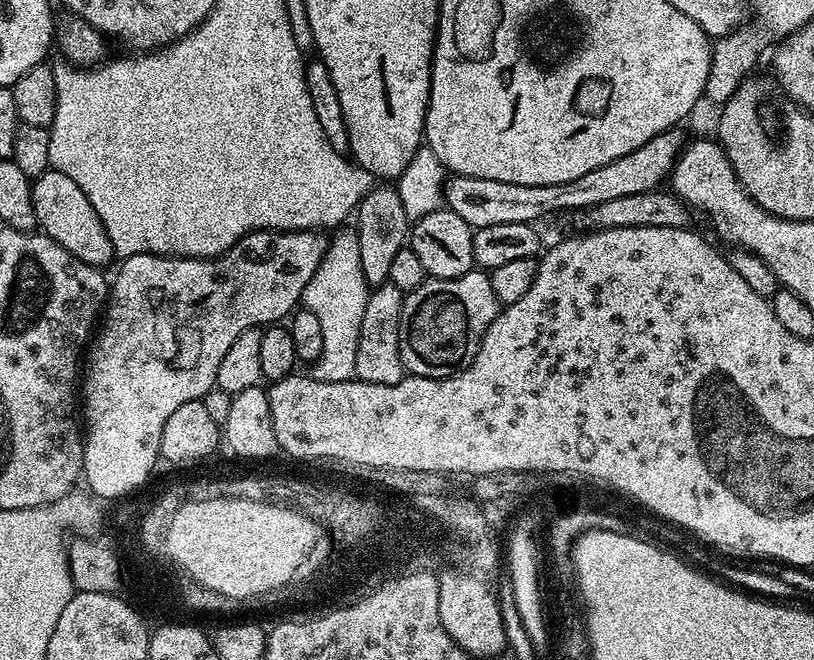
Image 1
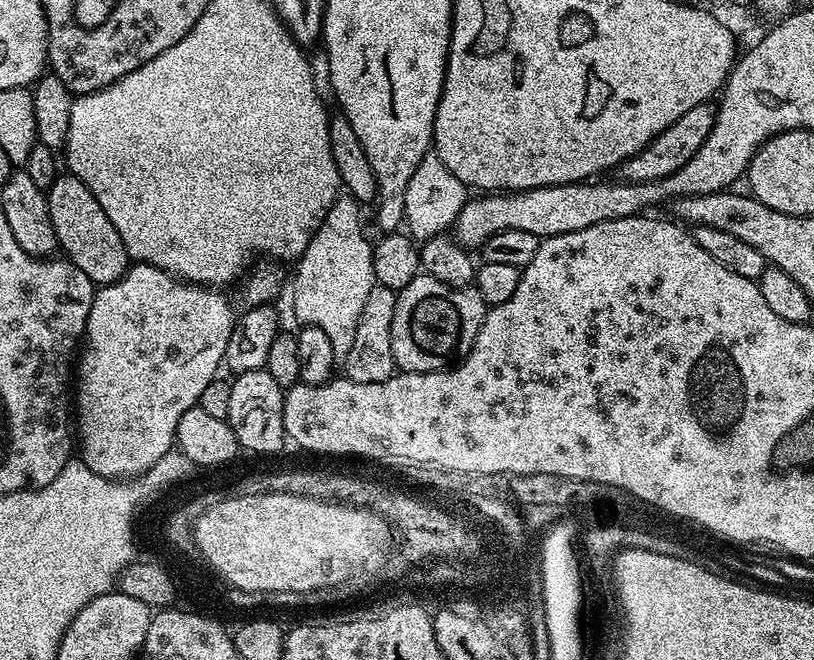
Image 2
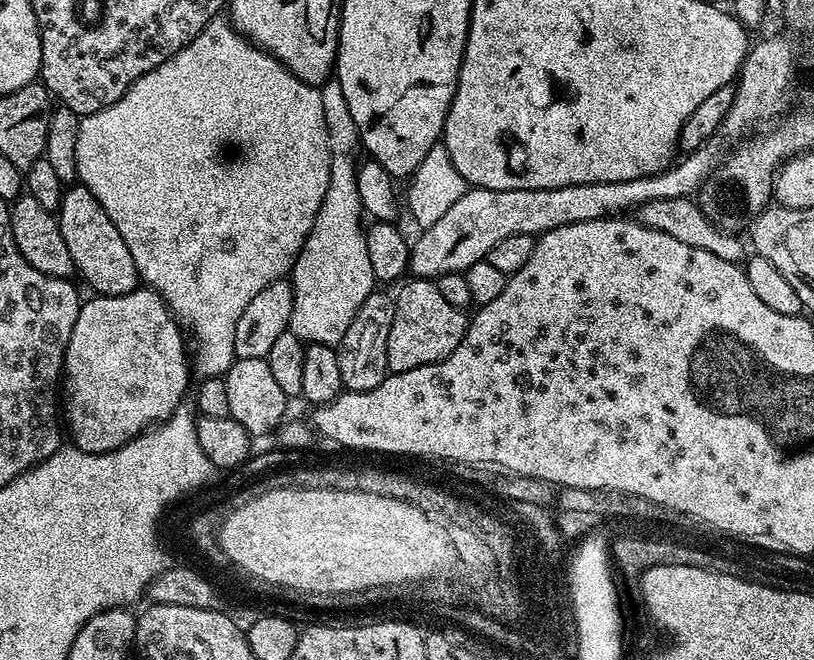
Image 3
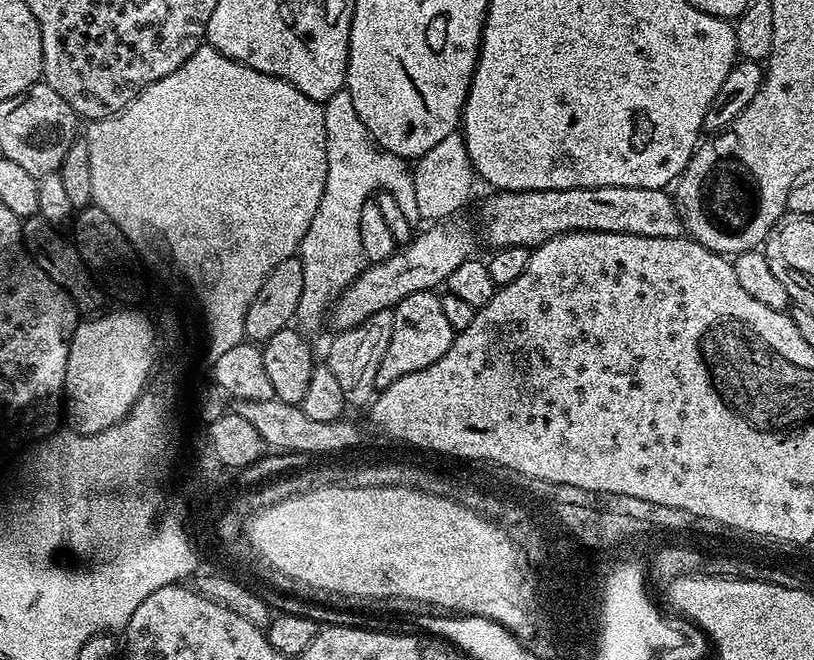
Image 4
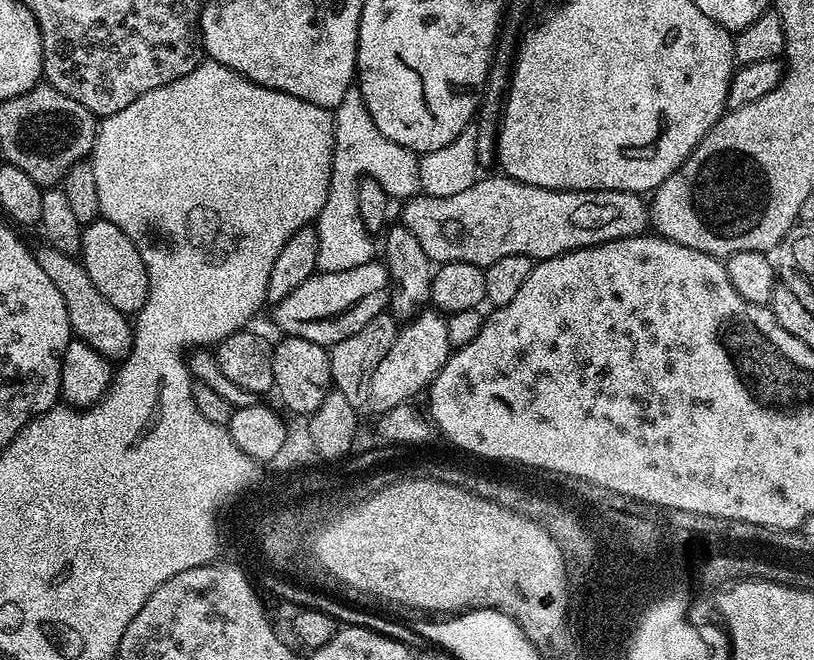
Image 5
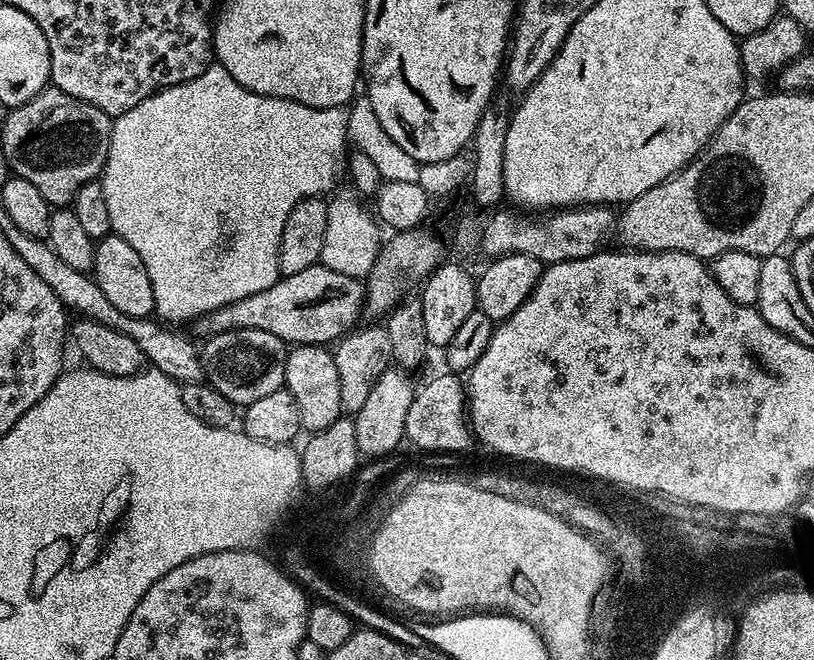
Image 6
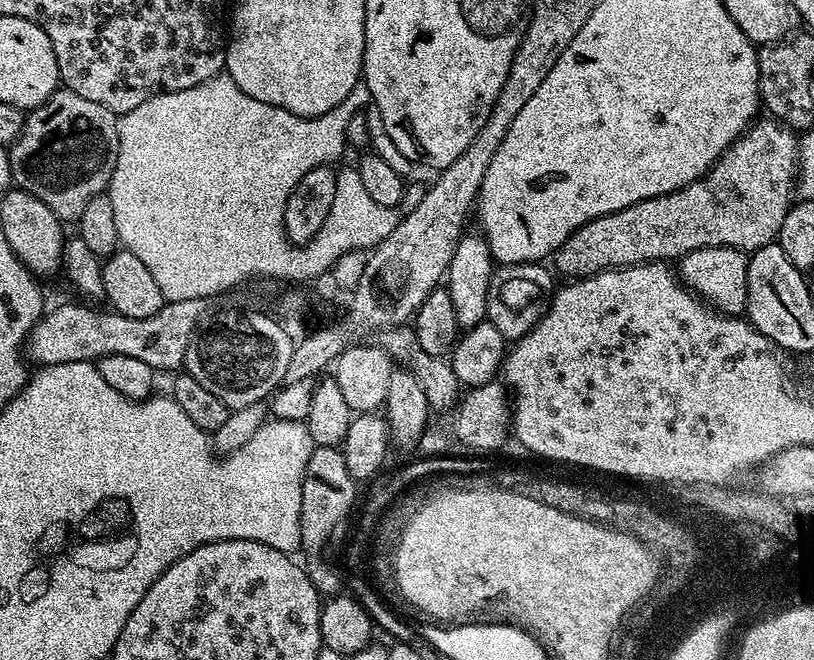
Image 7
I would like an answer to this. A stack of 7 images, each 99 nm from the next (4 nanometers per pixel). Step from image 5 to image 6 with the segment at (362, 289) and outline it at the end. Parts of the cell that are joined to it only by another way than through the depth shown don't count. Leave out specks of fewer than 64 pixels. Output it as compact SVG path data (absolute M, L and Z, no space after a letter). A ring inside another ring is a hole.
M318 263L306 266L306 270L298 274L281 276L274 286L270 286L270 290L258 290L258 294L250 294L205 316L197 316L195 335L207 338L235 328L245 328L266 330L266 334L274 334L288 346L328 346L357 327L356 319L364 312L365 295L365 285L357 277L338 274L338 270L330 270L325 264Z

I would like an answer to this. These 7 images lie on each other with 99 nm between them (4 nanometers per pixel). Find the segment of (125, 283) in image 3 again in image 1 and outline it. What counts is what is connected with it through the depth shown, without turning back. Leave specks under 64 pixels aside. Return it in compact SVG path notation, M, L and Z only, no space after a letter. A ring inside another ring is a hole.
M55 170L43 172L32 180L32 201L39 231L58 242L58 246L65 248L74 258L101 270L107 269L107 264L117 259L114 242L110 242L106 226L102 226L98 210L90 206L90 198L82 194L78 182Z

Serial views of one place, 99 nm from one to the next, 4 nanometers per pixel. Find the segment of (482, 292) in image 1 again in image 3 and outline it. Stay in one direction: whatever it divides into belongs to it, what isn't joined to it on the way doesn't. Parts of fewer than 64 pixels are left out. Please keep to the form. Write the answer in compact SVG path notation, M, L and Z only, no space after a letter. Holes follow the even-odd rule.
M412 278L409 281L409 284L394 296L396 309L386 346L389 373L418 370L418 366L436 364L439 360L445 360L456 349L458 342L462 342L468 329L469 313L458 306L450 306L450 302L446 302L446 298L442 298L442 294L438 294L436 283L428 278Z

